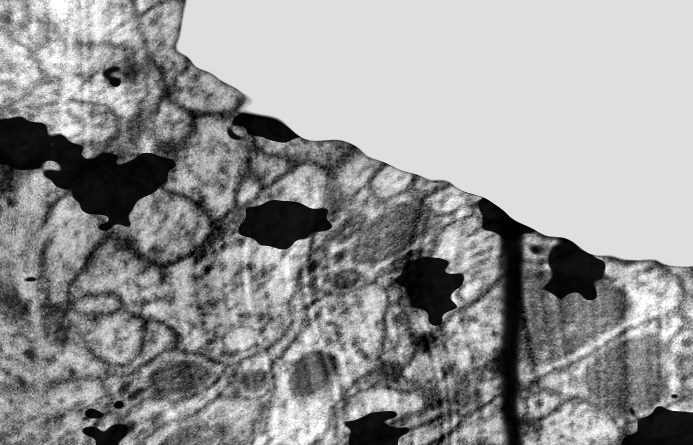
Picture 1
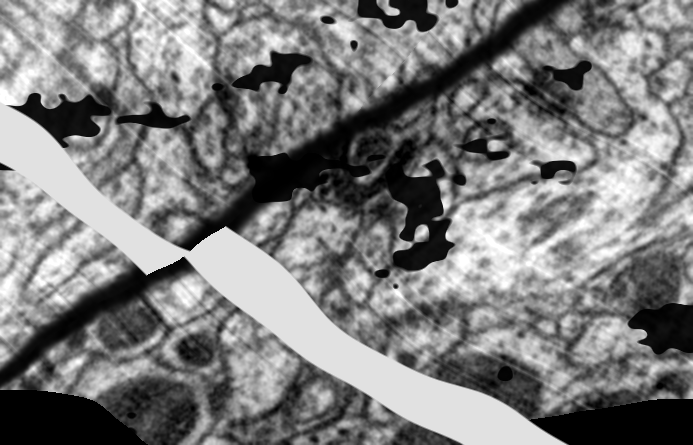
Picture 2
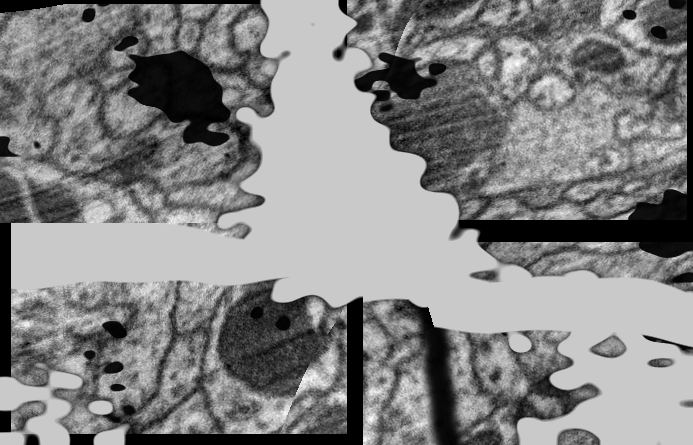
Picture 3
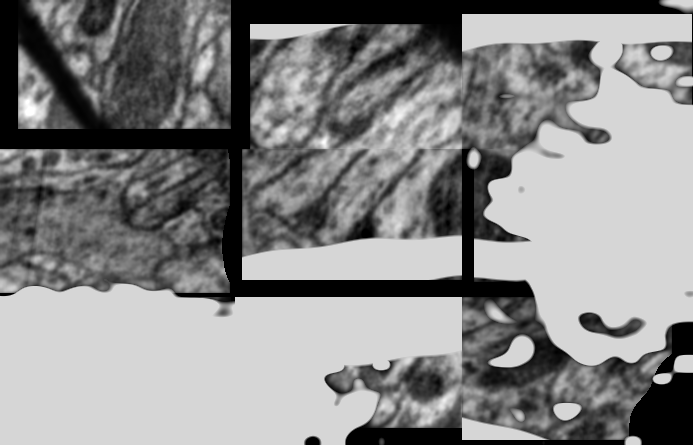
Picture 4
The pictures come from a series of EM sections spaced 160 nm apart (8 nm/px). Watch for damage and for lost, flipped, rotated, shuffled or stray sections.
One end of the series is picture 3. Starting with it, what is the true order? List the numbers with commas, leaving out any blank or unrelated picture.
3, 4, 2, 1

